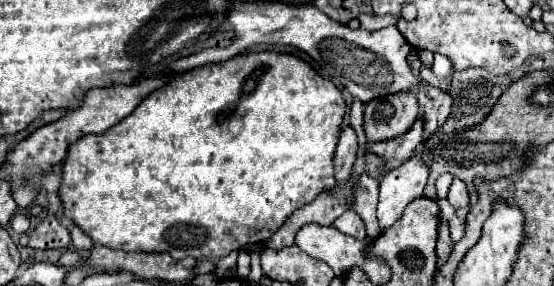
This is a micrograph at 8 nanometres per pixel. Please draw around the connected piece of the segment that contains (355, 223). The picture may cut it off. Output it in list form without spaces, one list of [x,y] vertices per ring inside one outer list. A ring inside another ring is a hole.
[[[351,210],[345,212],[345,214],[341,214],[341,216],[333,222],[333,226],[335,226],[339,232],[349,234],[349,236],[353,236],[353,238],[357,238],[357,240],[363,240],[363,238],[365,238],[363,220],[359,218],[359,214],[353,214]]]

